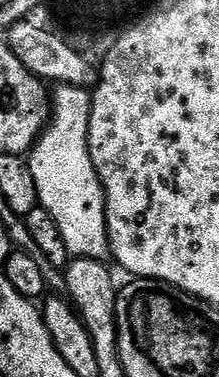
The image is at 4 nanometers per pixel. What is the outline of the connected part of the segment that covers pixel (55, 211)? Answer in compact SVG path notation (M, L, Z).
M58 84L51 95L51 114L41 136L28 152L31 177L35 177L40 207L59 225L70 256L91 257L102 261L110 258L105 190L89 152L89 106L92 96L86 88Z

